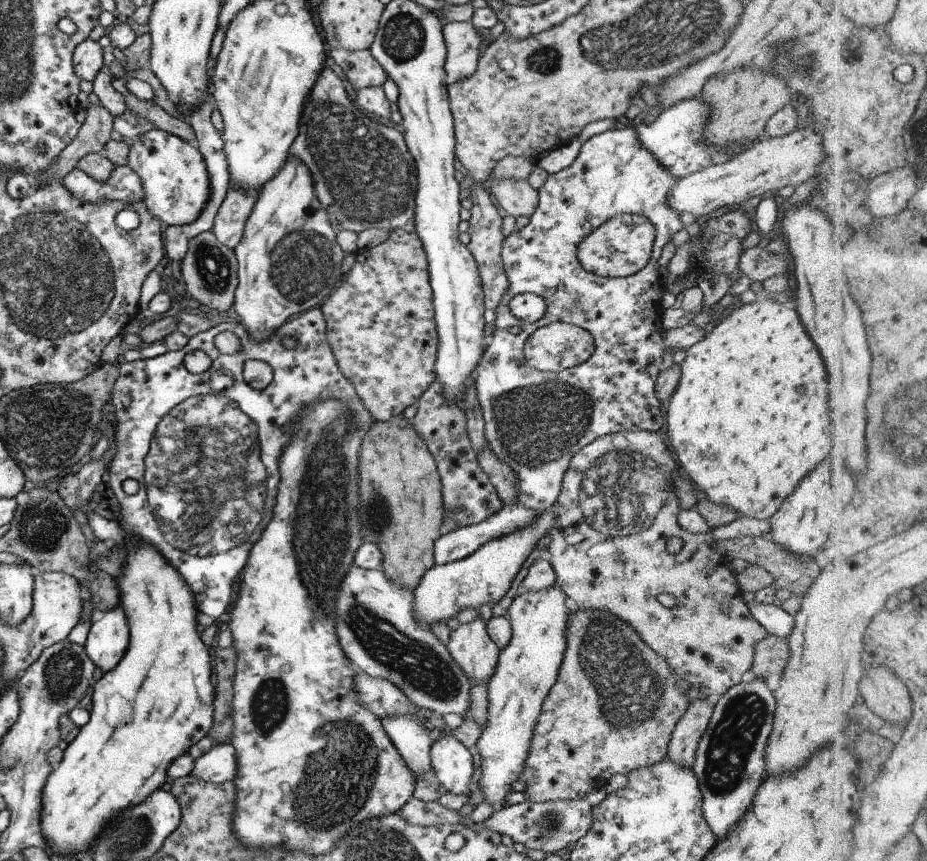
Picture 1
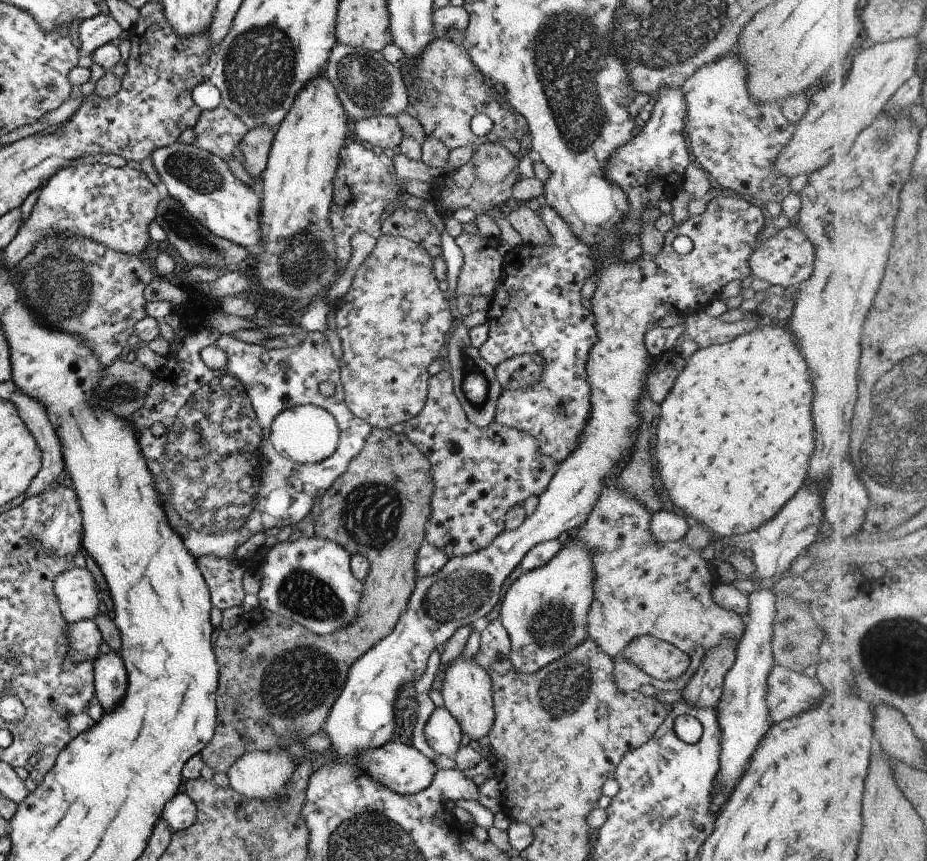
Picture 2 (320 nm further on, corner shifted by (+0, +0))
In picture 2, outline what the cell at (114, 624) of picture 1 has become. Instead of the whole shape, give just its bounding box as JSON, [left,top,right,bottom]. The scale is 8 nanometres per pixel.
[92,651,127,713]

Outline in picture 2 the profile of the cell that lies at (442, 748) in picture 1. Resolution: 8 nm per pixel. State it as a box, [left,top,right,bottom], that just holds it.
[423,707,462,757]

